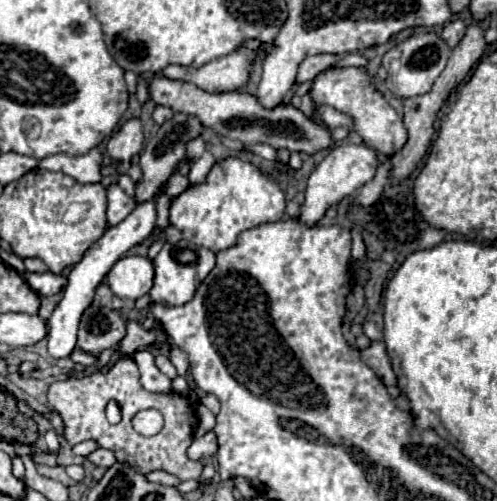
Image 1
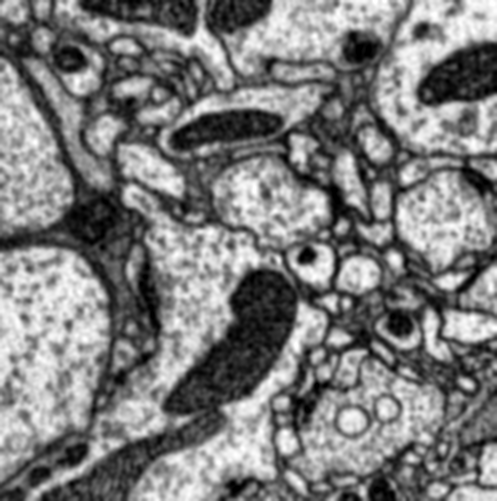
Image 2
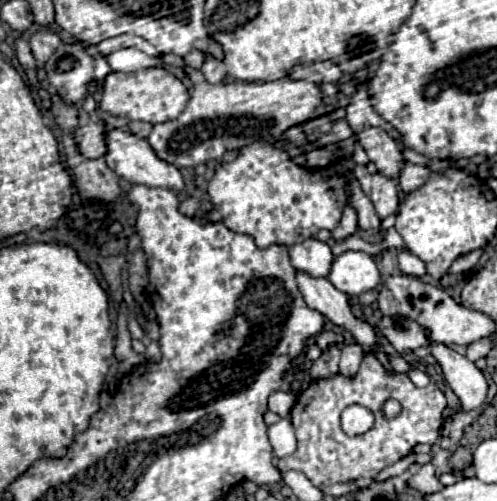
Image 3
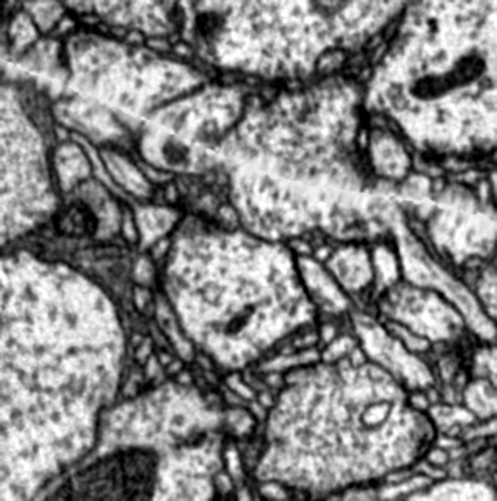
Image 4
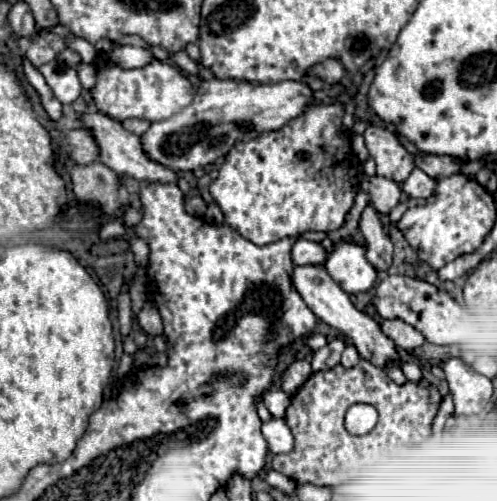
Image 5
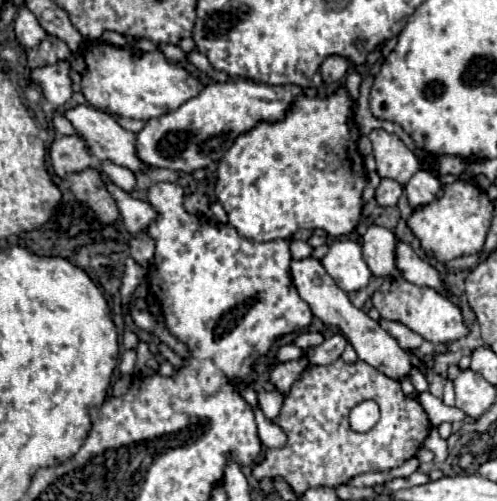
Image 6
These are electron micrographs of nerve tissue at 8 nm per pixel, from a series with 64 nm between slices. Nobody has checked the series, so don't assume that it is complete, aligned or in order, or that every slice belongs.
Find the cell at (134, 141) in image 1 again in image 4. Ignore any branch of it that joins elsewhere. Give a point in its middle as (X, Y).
(389, 159)

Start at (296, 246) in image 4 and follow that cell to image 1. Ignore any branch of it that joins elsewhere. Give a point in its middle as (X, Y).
(175, 283)

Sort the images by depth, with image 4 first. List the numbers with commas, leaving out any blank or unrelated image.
4, 6, 5, 3, 2, 1

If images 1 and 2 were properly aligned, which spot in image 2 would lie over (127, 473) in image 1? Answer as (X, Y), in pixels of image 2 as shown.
(369, 473)

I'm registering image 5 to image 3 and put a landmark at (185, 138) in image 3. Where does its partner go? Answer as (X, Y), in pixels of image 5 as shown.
(185, 138)

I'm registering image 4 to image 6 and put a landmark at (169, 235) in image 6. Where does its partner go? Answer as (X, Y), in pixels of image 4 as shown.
(177, 238)

